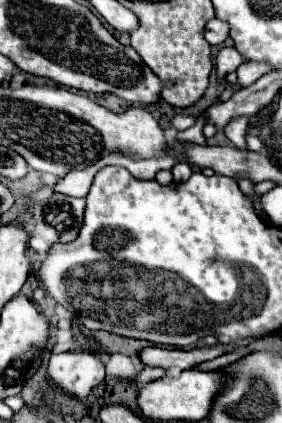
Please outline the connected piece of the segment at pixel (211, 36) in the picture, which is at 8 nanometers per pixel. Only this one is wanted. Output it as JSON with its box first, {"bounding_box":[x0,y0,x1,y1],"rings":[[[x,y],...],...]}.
{"bounding_box":[205,18,229,46],"rings":[[[213,18],[213,20],[209,20],[209,22],[205,24],[205,40],[207,40],[209,44],[213,44],[213,46],[223,44],[227,36],[229,36],[229,26],[227,26],[225,22]]]}

